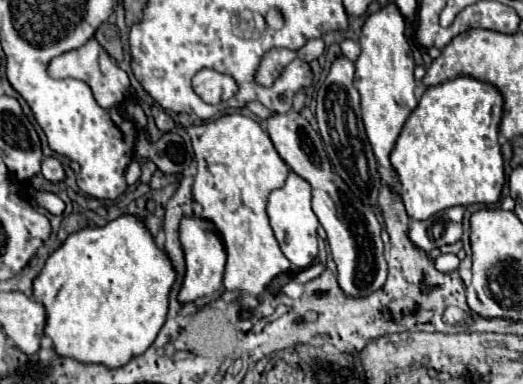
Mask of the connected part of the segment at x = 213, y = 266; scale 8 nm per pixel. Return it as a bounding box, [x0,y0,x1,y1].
[179,218,225,304]

